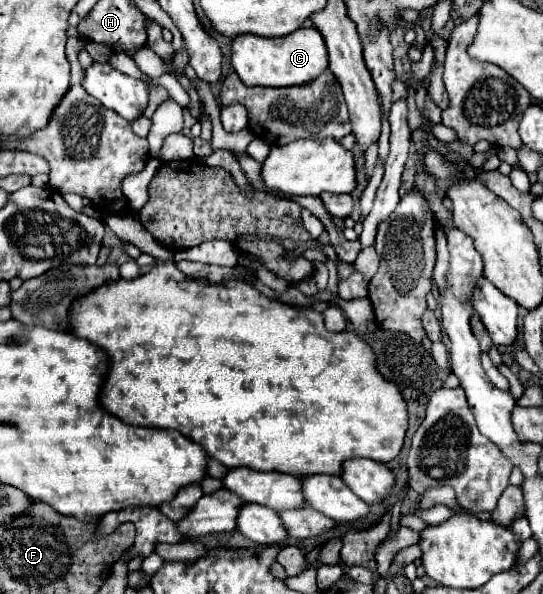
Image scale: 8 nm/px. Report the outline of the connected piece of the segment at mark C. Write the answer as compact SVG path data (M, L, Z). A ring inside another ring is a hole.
M302 27L296 33L276 39L244 35L232 41L232 67L244 85L298 87L314 81L328 69L328 51L316 27Z

